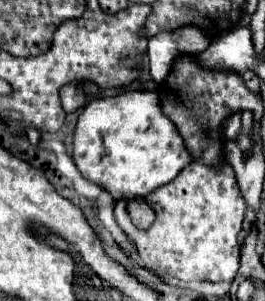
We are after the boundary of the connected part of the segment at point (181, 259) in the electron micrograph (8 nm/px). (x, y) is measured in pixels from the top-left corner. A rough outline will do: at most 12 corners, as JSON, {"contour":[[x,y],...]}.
{"contour":[[190,163],[134,227],[146,269],[232,281],[246,207],[234,171]]}

